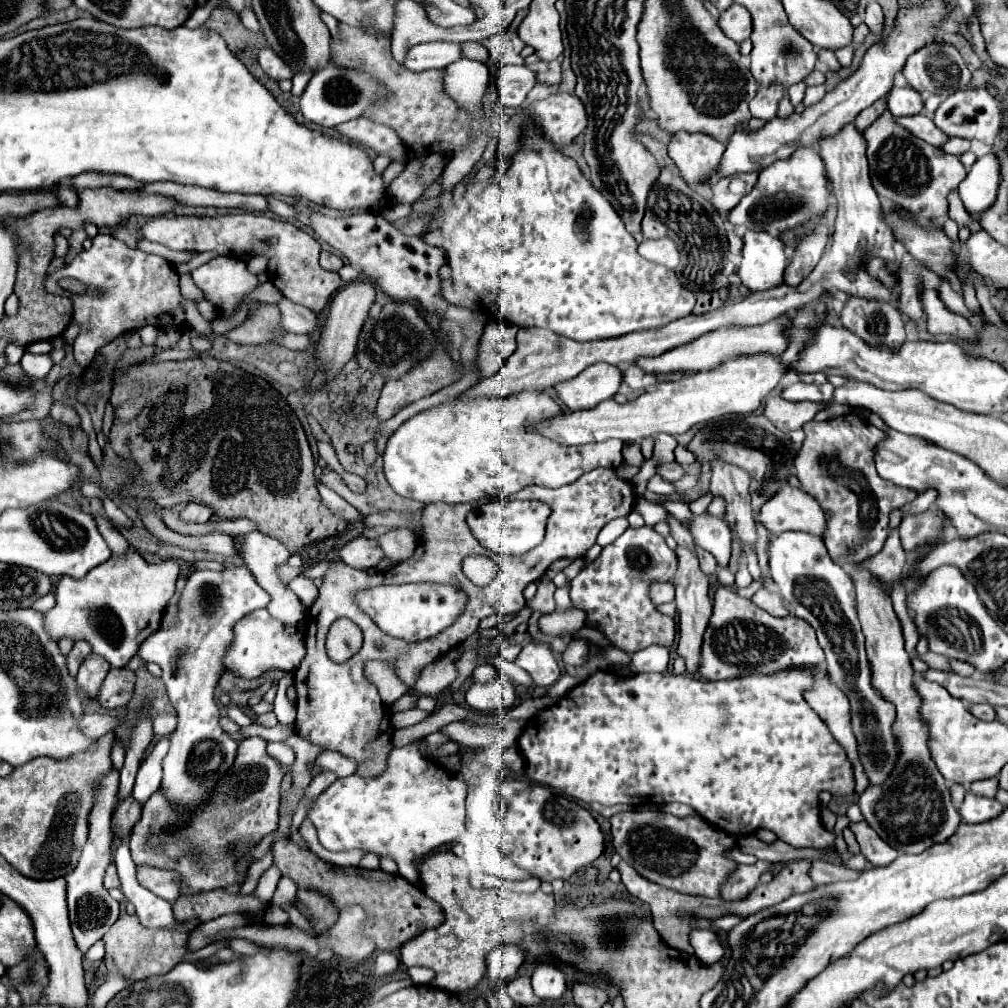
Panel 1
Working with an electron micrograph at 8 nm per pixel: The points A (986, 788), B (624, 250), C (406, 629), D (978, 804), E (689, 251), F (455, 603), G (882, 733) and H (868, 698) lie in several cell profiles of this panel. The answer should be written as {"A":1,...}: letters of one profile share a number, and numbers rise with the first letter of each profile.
{"A":1,"B":2,"C":3,"D":4,"E":5,"F":3,"G":6,"H":6}

